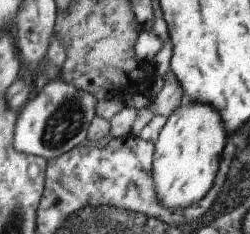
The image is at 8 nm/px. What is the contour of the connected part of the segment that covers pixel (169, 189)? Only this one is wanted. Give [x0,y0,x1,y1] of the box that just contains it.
[151,99,226,210]

